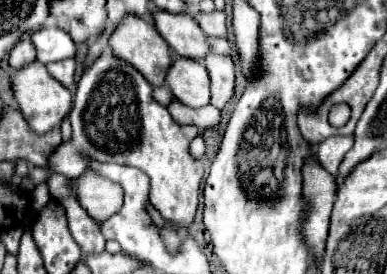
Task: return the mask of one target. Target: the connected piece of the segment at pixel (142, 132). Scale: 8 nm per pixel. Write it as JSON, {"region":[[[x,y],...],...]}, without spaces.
{"region":[[[103,53],[79,79],[69,119],[73,125],[71,141],[61,143],[49,155],[47,167],[29,169],[29,179],[35,187],[47,183],[53,173],[77,179],[87,167],[85,155],[91,155],[103,163],[129,165],[147,173],[151,179],[149,201],[163,219],[179,231],[187,231],[193,225],[199,207],[203,165],[189,153],[189,145],[199,131],[193,125],[177,125],[167,107],[153,101],[151,85],[139,71],[111,53]]]}

